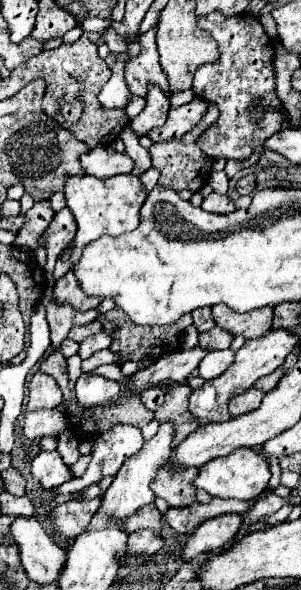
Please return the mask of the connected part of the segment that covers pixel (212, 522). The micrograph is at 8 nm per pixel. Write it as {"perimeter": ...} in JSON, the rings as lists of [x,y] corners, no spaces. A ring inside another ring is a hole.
{"perimeter":[[[223,515],[205,521],[189,537],[183,549],[183,559],[193,559],[199,557],[201,553],[211,553],[225,547],[235,539],[237,531],[241,529],[241,523],[243,523],[243,515]]]}

